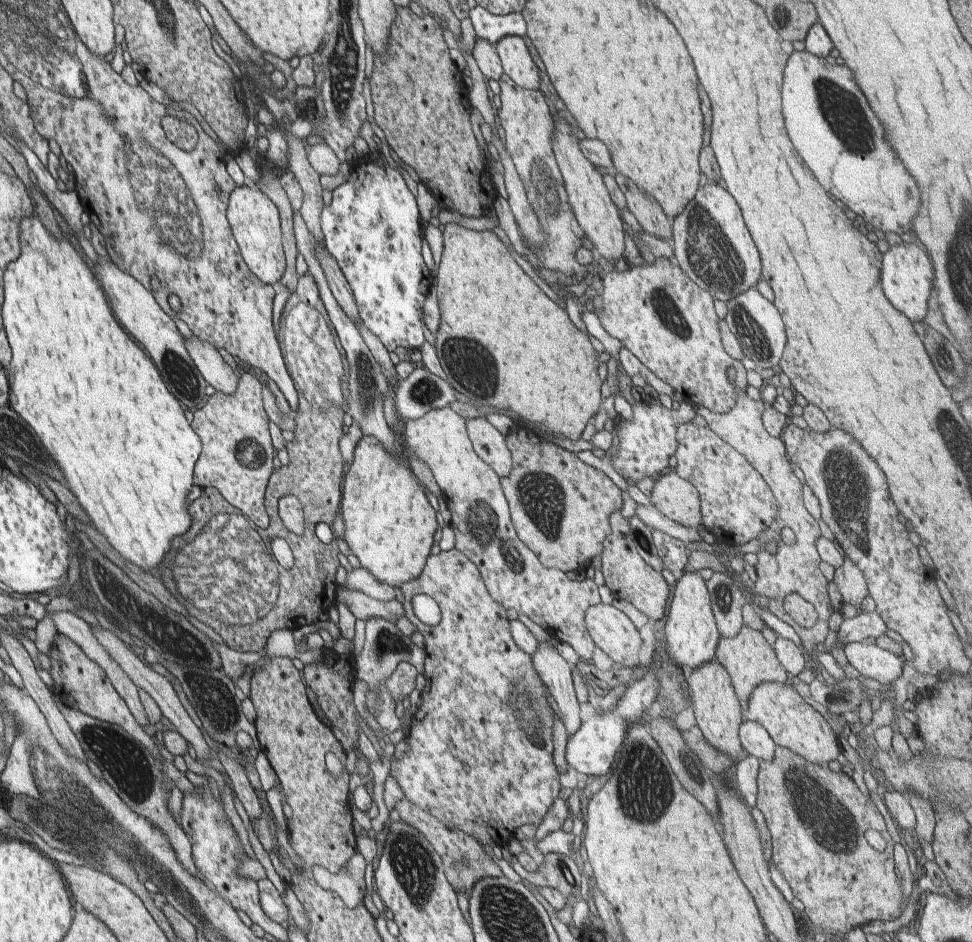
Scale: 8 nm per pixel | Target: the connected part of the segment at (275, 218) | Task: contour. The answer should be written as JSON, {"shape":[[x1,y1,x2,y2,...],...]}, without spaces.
{"shape":[[237,186,229,196,227,219,248,268,263,283,273,285,284,274,285,250,279,210,260,187]]}

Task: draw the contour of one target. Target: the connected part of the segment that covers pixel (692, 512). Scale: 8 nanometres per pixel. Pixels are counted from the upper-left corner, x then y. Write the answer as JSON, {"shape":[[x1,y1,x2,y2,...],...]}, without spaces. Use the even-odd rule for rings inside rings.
{"shape":[[674,468,662,472,651,490,651,505,664,516,686,528,698,528,702,523,701,498,698,489,678,476]]}

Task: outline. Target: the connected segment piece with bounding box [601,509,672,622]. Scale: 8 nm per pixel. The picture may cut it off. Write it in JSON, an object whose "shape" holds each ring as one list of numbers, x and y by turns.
{"shape":[[620,509,610,513,610,533,603,541,602,572,606,586,612,590,614,599,622,599,634,605,651,622,660,620,667,614,668,601,672,591,662,577,661,572,648,566,642,556,637,552,637,541,633,534,635,530,633,521,622,516]]}

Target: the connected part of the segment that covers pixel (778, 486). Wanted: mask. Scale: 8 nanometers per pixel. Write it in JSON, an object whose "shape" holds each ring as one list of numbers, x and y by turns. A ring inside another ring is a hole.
{"shape":[[740,391,737,396,735,407,727,413,718,414,709,411,706,407,695,406,698,415,707,422,710,427,724,442,727,442,732,448,735,448,752,466,764,477,768,486,772,489,779,511,776,514,776,520,767,531,762,532,757,537,759,550,756,552,758,562,755,570,757,580,754,582,756,594,770,596,770,611,776,612,777,616,784,616,784,598,788,594,796,593,806,602,814,606,818,614,818,622,812,628,806,628,800,632,804,636,803,646,805,649,813,651,814,646,822,643,826,638,829,626,828,620,832,616,832,602,828,595,827,585,829,582,820,571,820,556,816,549,816,542,822,537,820,526,816,518,808,512,803,501,803,484,792,472,790,460,787,457,785,442,781,438,770,437,763,423,763,412,768,405,760,400,753,400,748,397,744,391],[782,530,790,530,796,538,796,542,784,542,779,533],[776,541,778,550,770,555,766,550,766,543]]}

